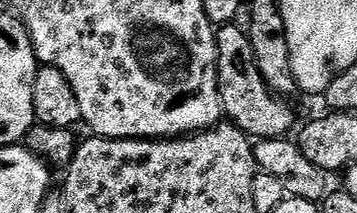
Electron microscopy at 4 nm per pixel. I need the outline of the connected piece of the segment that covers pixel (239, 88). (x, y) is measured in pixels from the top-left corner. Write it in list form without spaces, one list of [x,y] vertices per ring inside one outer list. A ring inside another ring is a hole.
[[[234,23],[220,26],[216,30],[217,86],[221,112],[232,124],[239,126],[250,139],[288,138],[298,124],[297,117],[293,113],[285,113],[284,107],[280,105],[282,102],[269,90],[263,75],[259,75],[255,51],[251,51],[249,34],[239,26],[240,24]]]

